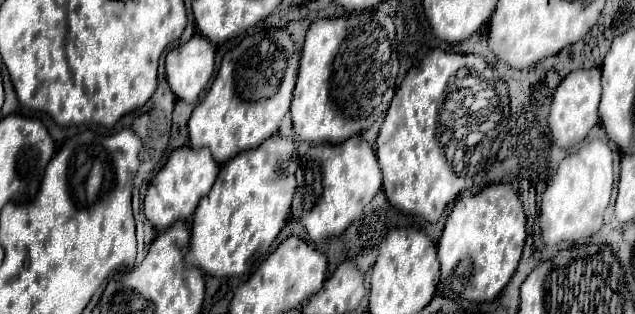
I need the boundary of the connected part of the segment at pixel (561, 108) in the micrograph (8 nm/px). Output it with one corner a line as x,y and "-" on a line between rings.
589,68
589,70
575,70
563,82
557,86
553,100
551,100
551,110
549,110
549,128
551,136
561,148
569,148
579,144
583,138
587,138
589,130
599,122
597,106
601,98
601,70
599,68

